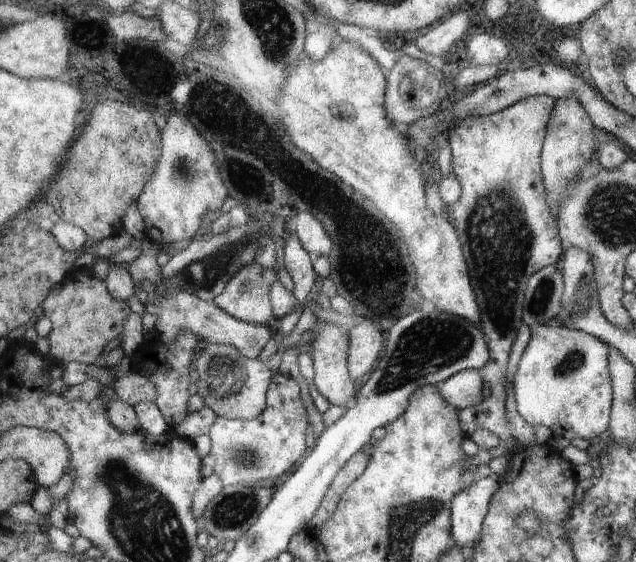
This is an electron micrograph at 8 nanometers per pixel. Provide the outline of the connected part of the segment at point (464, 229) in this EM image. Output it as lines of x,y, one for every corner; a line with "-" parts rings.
547,95
527,96
503,110
468,118
446,134
453,153
453,170
463,188
461,200
451,206
451,218
453,220
455,216
455,226
461,230
460,239
465,246
465,260
469,264
470,278
473,290
476,291
477,302
480,303
480,327
490,352
488,364
480,370
481,378
489,384
489,398
484,399
479,406
461,409
461,428
467,436
477,432
477,429
487,430
499,440
499,446
494,453
506,457
508,453
503,445
511,436
511,427
508,424
507,408
503,408
503,400
507,400
507,391
503,390
506,388
503,382
505,382
509,348
517,328
521,326
521,320
519,320
521,300
524,300
528,278
541,268
558,265
563,252
559,244
554,212
551,212
551,208
545,202
543,171
540,169
545,122
553,110
555,101

